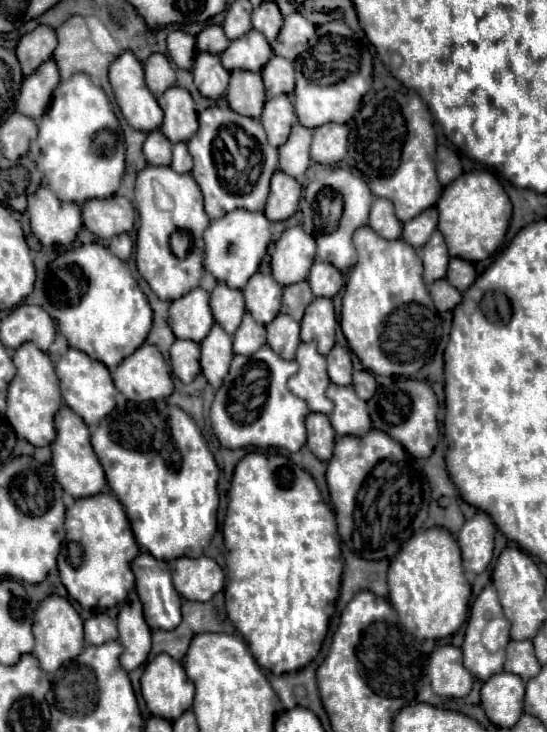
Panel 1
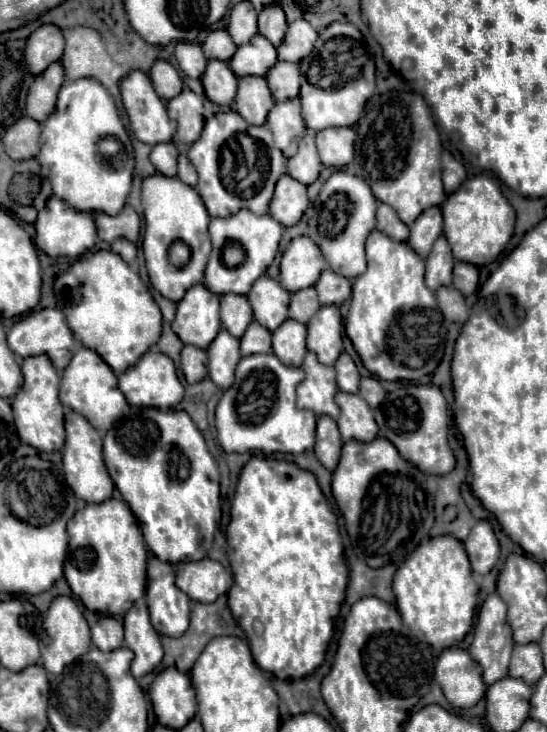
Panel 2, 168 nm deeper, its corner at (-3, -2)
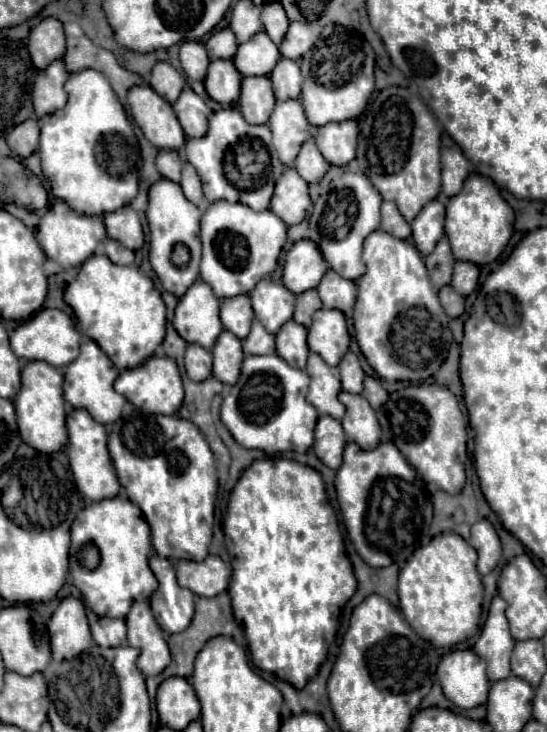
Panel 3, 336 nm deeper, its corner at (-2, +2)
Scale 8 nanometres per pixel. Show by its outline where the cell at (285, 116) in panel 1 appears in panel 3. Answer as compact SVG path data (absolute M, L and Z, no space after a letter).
M300 97L286 101L276 99L268 127L274 135L274 147L278 151L278 157L282 159L284 165L294 163L298 155L298 147L302 147L302 143L310 139L314 133L312 125L304 115Z

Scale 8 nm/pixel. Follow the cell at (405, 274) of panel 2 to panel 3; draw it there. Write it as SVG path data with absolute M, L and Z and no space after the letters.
M374 231L364 241L364 261L366 273L358 279L358 297L354 307L354 329L356 341L368 359L370 367L384 381L414 381L418 379L416 371L396 363L392 357L390 345L390 325L398 315L398 305L422 305L432 315L440 315L442 307L438 301L438 293L430 283L430 277L424 267L424 259L418 255L418 249L404 239L396 239L386 231Z

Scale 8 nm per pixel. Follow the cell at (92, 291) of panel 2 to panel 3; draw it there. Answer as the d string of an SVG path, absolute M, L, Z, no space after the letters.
M106 255L90 257L66 287L66 303L74 309L80 327L96 341L118 369L142 365L166 335L166 305L152 279L136 267L114 265Z

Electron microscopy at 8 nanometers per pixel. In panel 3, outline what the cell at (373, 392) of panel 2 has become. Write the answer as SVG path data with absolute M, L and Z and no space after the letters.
M366 377L362 395L368 399L368 403L370 403L370 407L374 407L374 411L378 411L382 407L382 403L386 403L386 399L388 399L388 391L374 377Z

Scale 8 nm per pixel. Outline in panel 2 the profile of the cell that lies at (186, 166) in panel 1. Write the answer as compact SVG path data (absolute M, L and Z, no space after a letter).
M185 153L179 155L179 171L177 171L177 177L179 177L183 183L191 185L191 187L197 185L197 171L195 171L195 167L191 165L191 161L187 159Z

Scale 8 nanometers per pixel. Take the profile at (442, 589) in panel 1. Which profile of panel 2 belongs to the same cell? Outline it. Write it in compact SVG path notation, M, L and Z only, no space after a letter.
M451 535L431 537L421 543L393 577L393 593L397 597L397 609L403 623L419 641L433 649L451 647L467 635L473 625L477 591L465 547Z

